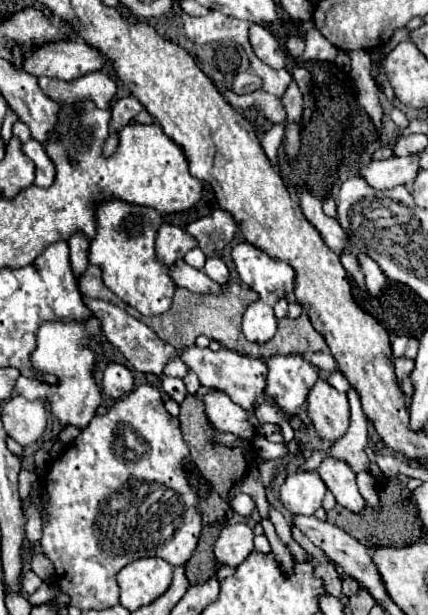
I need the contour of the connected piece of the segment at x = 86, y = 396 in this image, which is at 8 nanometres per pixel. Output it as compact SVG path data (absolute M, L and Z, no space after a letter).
M91 314L87 320L65 320L57 318L43 322L37 330L37 348L31 352L33 368L41 374L53 374L57 384L49 384L37 378L19 378L17 392L27 400L43 398L51 406L51 414L61 422L63 428L75 426L85 428L101 406L101 390L95 380L95 352L91 342L101 342L103 330L99 318Z

